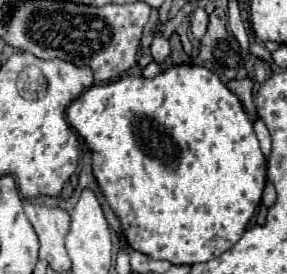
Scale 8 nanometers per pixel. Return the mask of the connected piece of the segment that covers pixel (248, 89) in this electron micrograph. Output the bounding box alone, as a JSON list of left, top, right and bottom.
[228,77,258,121]

